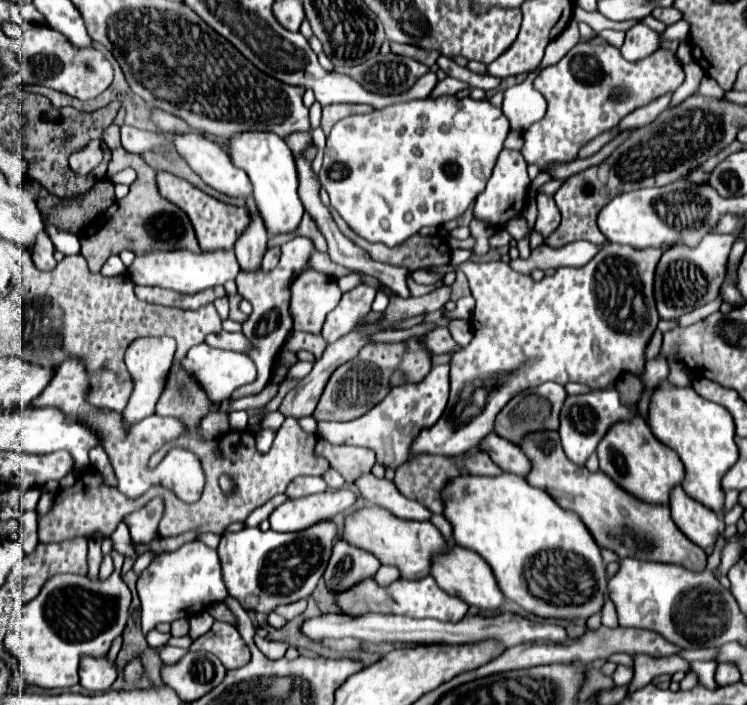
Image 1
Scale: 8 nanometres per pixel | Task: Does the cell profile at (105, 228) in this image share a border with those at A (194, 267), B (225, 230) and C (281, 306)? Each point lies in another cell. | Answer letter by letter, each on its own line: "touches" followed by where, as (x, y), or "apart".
A: touches (169, 250)
B: touches (179, 208)
C: apart

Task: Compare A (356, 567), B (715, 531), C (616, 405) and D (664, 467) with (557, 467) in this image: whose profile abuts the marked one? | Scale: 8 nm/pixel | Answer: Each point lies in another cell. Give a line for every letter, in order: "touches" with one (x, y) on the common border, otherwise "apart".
A: apart
B: touches (681, 530)
C: touches (565, 452)
D: touches (628, 492)

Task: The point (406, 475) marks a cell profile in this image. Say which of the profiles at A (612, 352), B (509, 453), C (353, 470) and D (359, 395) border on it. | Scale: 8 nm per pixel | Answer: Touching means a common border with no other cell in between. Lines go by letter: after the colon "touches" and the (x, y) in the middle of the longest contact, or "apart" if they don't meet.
A: touches (439, 455)
B: touches (492, 459)
C: apart
D: apart

